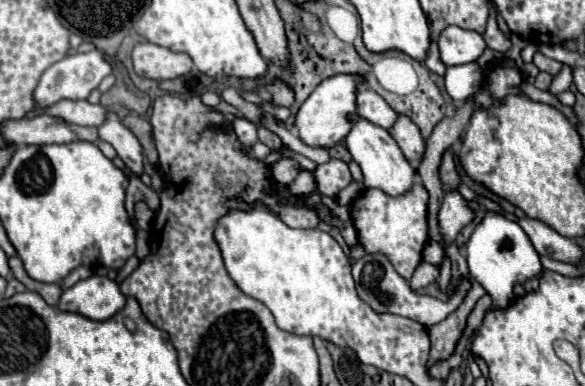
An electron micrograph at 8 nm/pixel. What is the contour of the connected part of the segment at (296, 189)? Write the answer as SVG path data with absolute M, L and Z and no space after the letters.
M300 171L300 175L296 177L294 183L290 183L290 191L294 195L306 195L310 191L316 191L316 183L314 183L314 177L306 171Z

